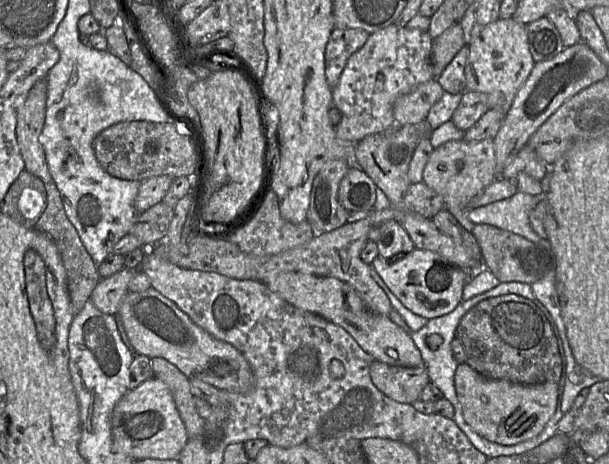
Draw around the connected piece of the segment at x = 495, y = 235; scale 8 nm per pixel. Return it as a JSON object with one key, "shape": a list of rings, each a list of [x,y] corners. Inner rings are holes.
{"shape":[[[477,224],[472,231],[481,248],[481,262],[500,283],[520,282],[532,284],[542,279],[554,265],[549,241],[532,242],[512,232],[487,224]]]}

